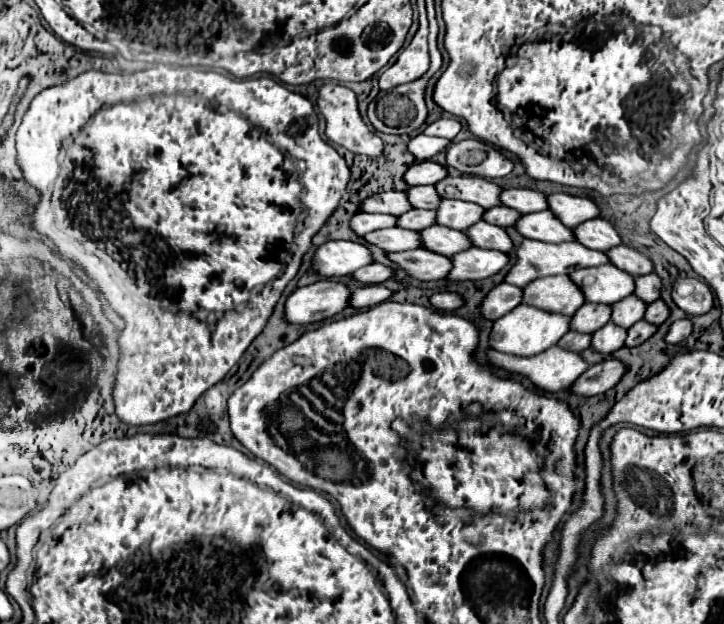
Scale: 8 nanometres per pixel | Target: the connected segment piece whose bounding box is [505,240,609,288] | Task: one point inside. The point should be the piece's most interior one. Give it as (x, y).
(535, 259)

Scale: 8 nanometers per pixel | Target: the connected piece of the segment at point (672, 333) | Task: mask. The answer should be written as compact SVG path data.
M683 318L683 320L677 320L677 322L671 324L669 334L665 336L665 340L667 340L669 344L679 344L681 340L689 338L691 334L693 334L693 322L691 322L689 318Z

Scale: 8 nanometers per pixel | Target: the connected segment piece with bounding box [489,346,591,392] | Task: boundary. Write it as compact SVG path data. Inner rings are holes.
M551 346L547 352L529 358L489 350L489 362L509 372L527 376L533 384L547 392L557 392L575 384L577 378L591 368L591 364L579 352L569 352L561 346Z

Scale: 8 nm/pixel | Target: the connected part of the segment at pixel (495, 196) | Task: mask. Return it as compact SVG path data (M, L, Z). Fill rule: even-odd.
M459 176L459 178L447 178L437 184L439 194L443 198L457 198L467 202L477 202L483 208L501 206L501 192L503 188L493 184L487 178L479 176Z

